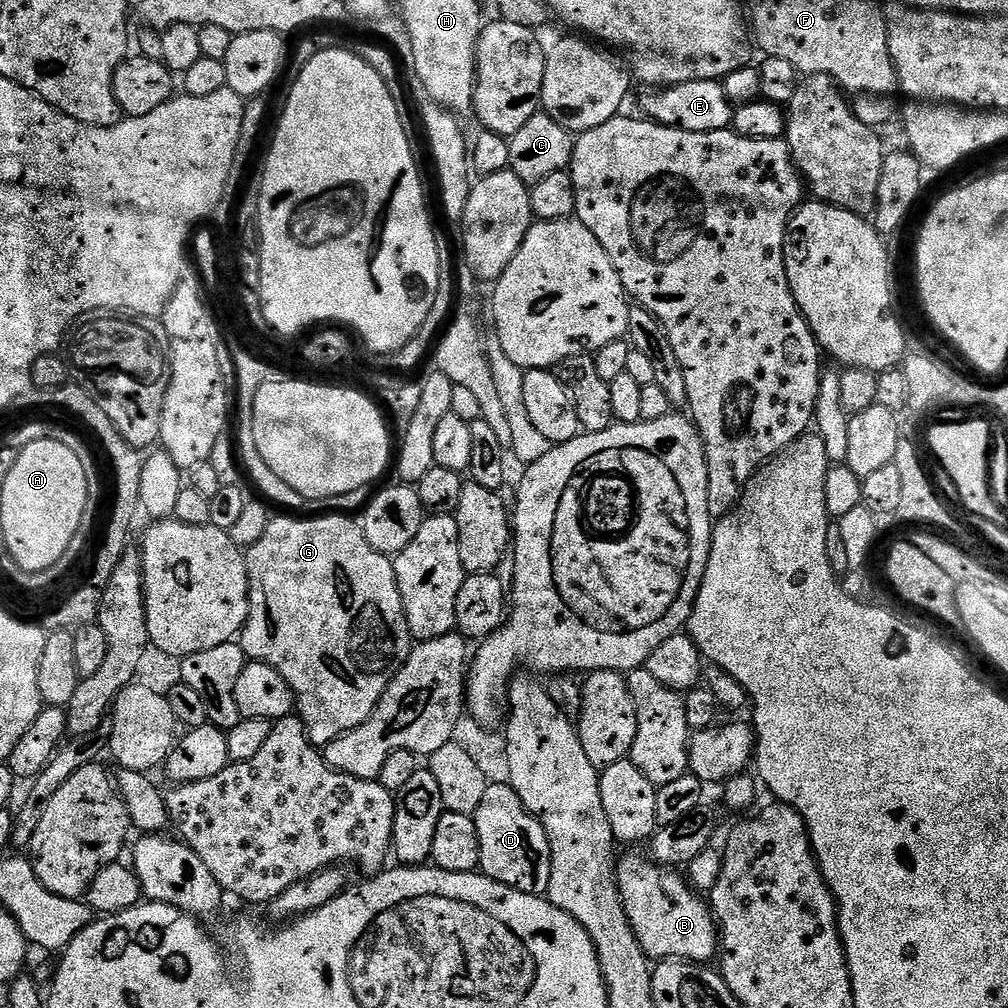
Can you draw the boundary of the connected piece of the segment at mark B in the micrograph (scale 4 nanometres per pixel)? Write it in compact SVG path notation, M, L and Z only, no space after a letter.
M636 850L629 856L621 855L616 866L616 885L620 887L620 901L626 910L626 918L642 946L642 950L653 961L663 962L665 960L683 960L701 966L707 965L708 960L715 961L718 949L721 947L720 934L716 917L707 899L704 900L679 876L679 871L663 864L657 864L655 859L647 855L639 856Z

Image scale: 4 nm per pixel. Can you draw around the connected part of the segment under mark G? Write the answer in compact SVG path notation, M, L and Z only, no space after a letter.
M292 514L280 515L284 516L277 515L273 518L270 526L266 526L266 534L262 534L262 538L258 538L258 542L254 542L254 546L247 549L246 552L248 621L244 623L244 627L239 633L238 643L249 661L270 666L274 670L278 670L278 674L282 674L282 678L286 678L290 690L296 696L295 711L304 724L308 740L314 746L323 746L334 742L342 734L354 730L354 726L366 722L366 718L370 718L370 714L374 710L374 706L378 706L386 686L394 678L394 674L398 674L398 670L412 653L414 639L408 632L407 616L403 610L403 600L399 594L393 561L378 550L374 550L374 546L370 546L370 542L366 542L363 527L357 521L356 524L352 521L355 519L349 518L347 515L317 516L315 518L297 518Z

